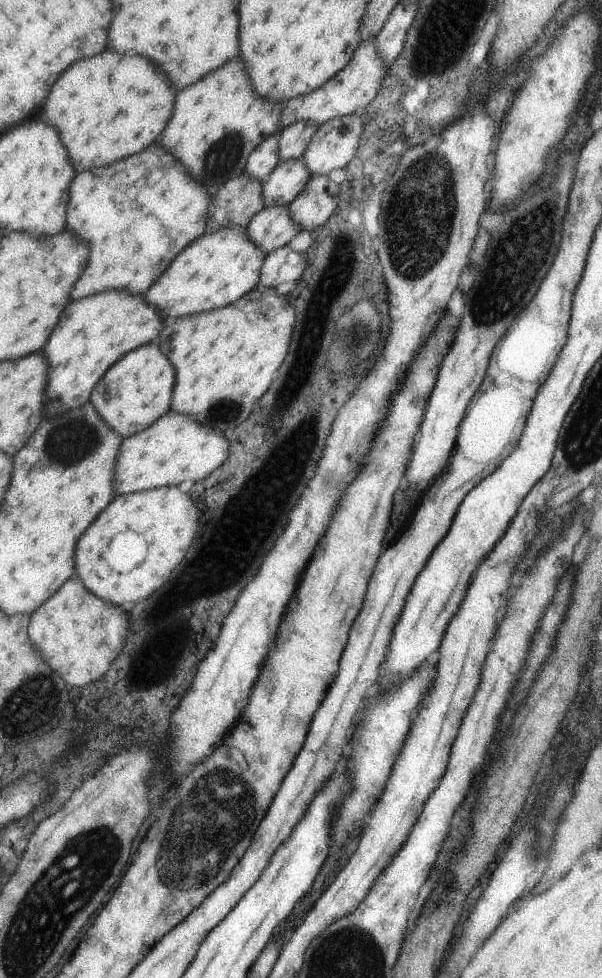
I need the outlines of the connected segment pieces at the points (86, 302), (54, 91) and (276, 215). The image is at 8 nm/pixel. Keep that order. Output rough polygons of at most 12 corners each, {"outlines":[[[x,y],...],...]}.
{"outlines":[[[142,296],[69,302],[43,346],[45,414],[83,404],[164,325]],[[137,54],[73,62],[43,104],[75,172],[153,142],[175,90]],[[285,205],[256,212],[244,229],[267,254],[286,245],[300,226]]]}

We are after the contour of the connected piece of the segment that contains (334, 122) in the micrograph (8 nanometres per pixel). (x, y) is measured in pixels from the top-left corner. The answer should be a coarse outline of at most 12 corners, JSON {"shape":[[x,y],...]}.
{"shape":[[357,112],[317,126],[302,154],[310,177],[356,154]]}

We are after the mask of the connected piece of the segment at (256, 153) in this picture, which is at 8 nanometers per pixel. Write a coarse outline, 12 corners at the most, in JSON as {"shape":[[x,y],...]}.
{"shape":[[278,135],[251,151],[243,173],[263,181],[276,167]]}

